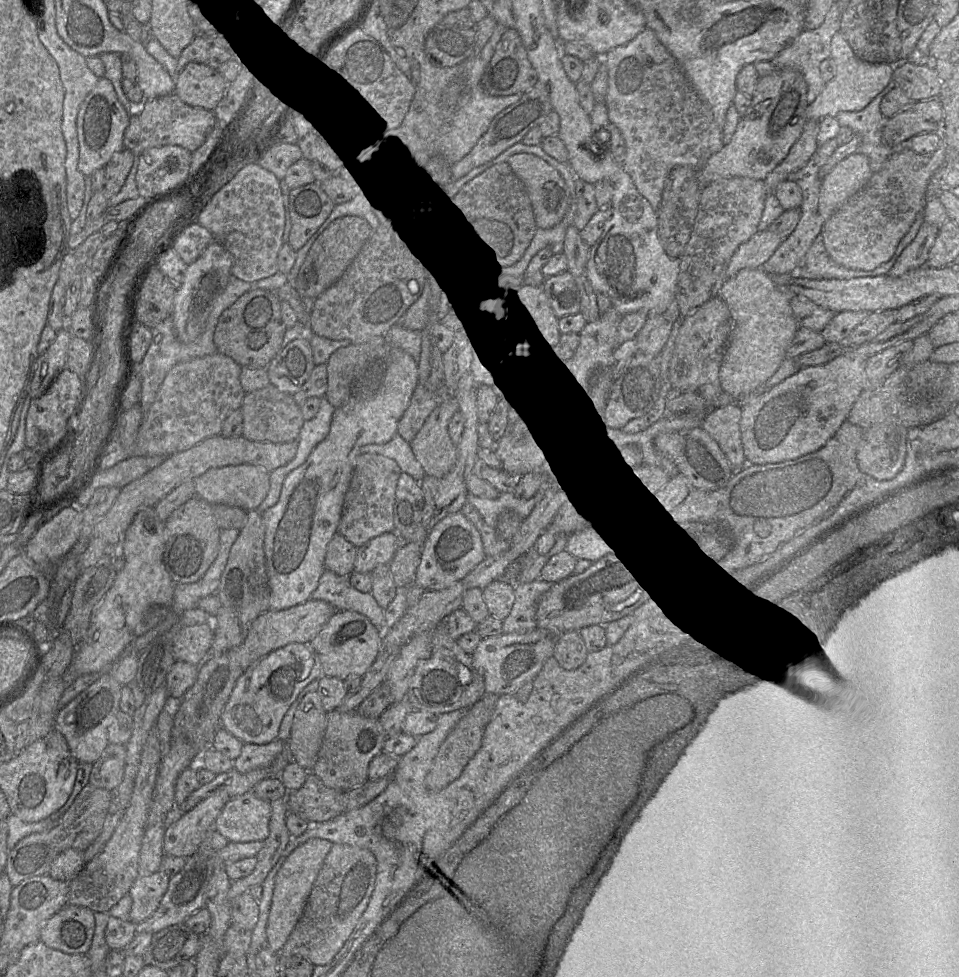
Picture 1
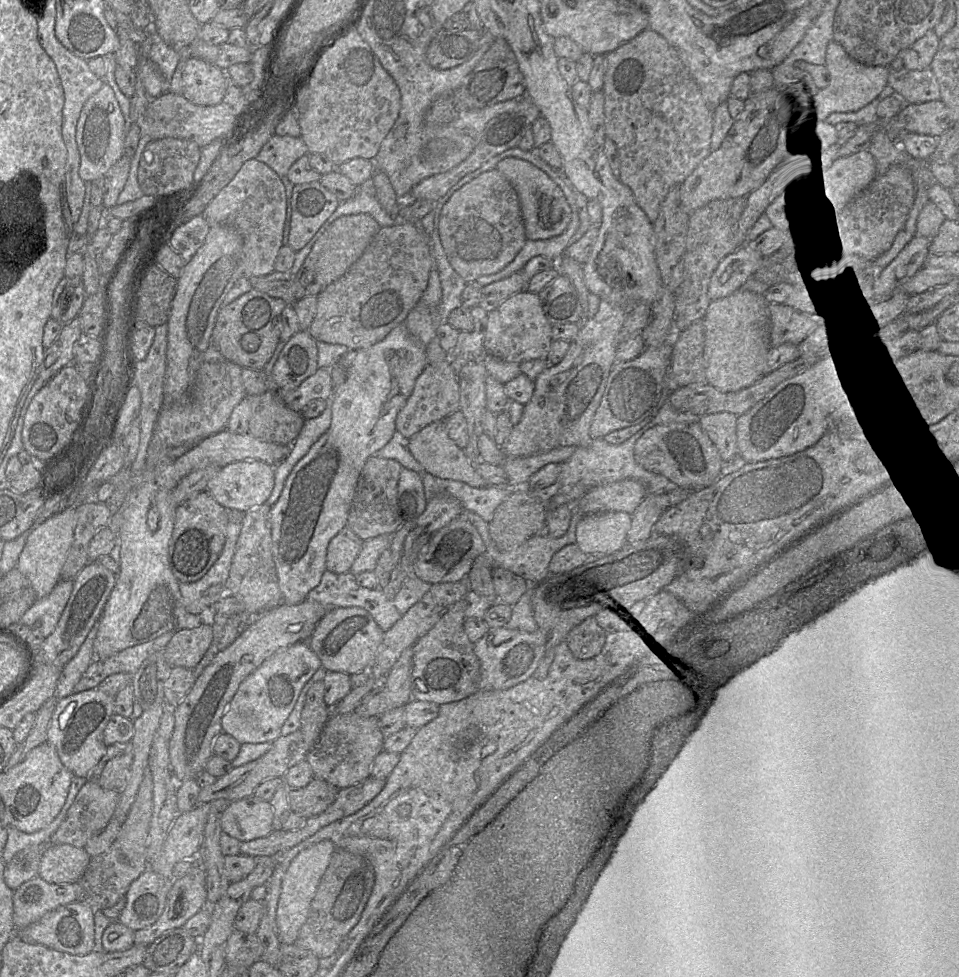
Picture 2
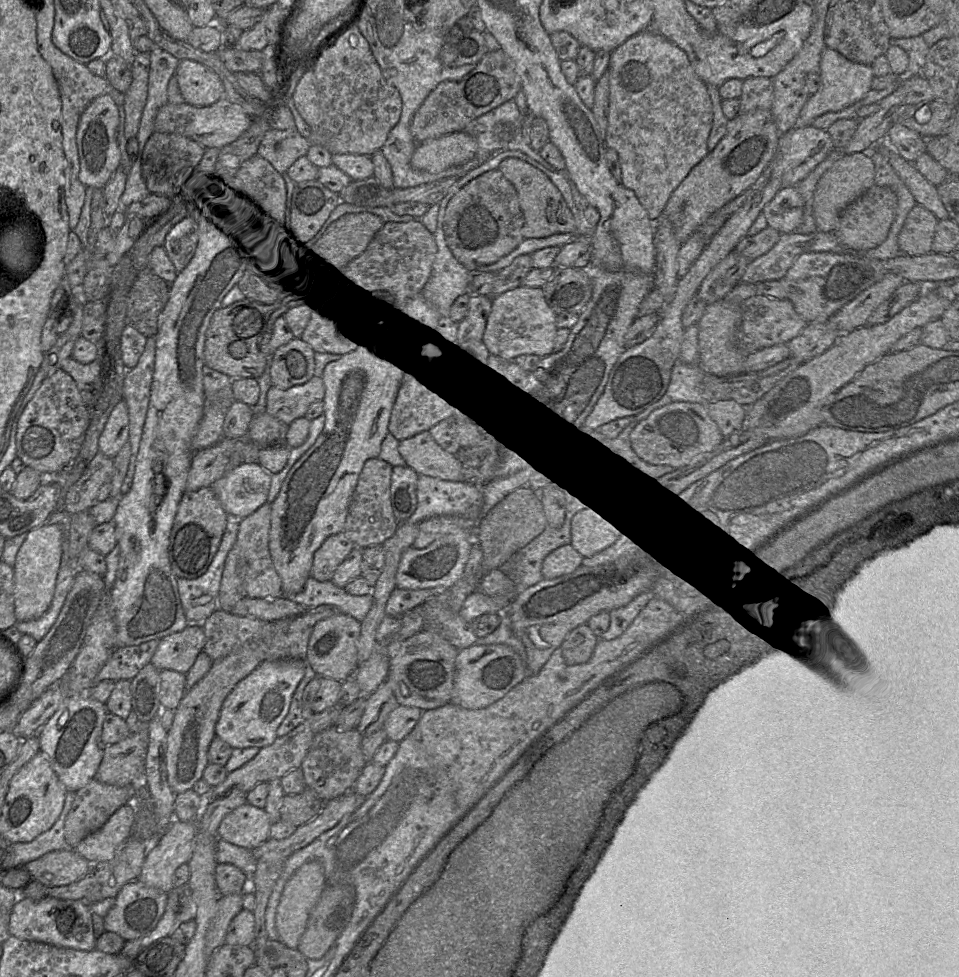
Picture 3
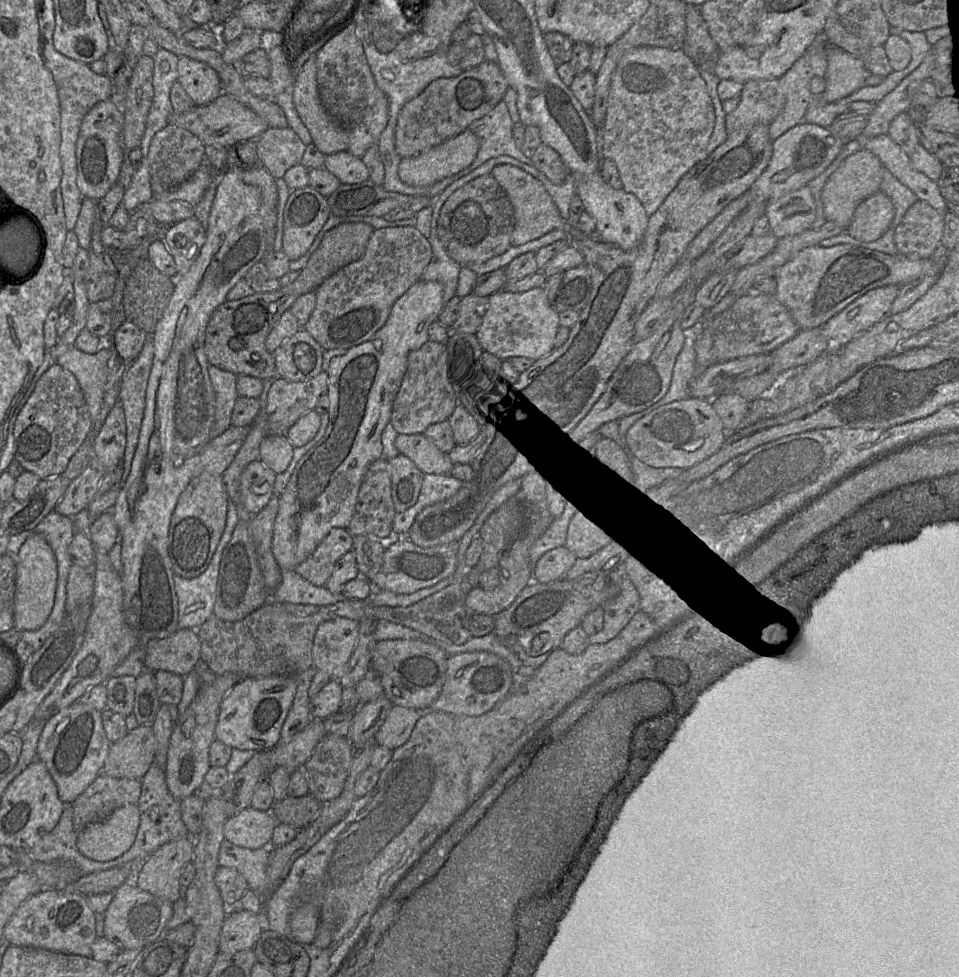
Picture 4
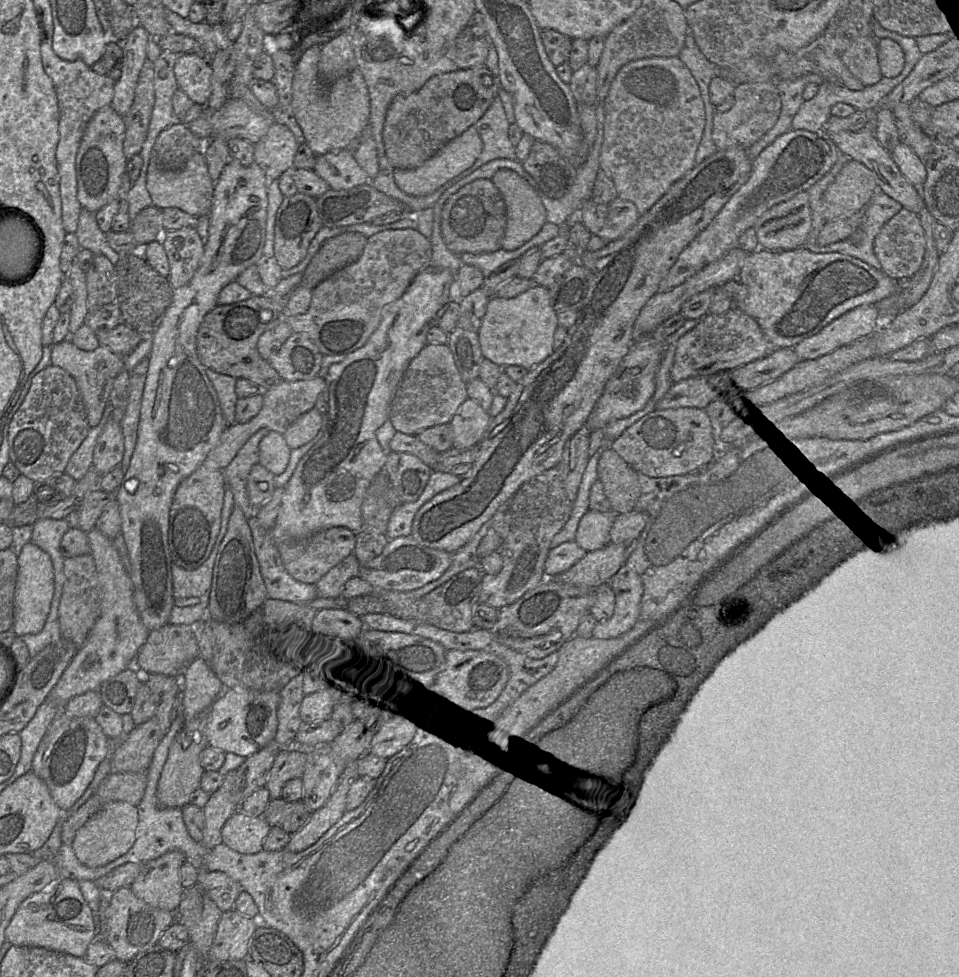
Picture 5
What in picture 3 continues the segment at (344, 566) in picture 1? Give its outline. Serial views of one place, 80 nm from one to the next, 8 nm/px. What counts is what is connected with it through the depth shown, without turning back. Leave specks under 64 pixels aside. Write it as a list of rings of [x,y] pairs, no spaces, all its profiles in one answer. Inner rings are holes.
[[[344,531],[329,536],[314,553],[310,577],[320,582],[331,581],[338,566],[355,547]]]

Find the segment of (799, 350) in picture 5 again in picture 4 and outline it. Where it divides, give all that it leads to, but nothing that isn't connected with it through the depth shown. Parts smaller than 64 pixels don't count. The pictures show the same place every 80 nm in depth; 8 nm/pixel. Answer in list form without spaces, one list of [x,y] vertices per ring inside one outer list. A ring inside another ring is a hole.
[[[889,285],[870,290],[819,327],[820,334],[828,341],[828,351],[844,346],[885,317],[898,289],[898,286]]]

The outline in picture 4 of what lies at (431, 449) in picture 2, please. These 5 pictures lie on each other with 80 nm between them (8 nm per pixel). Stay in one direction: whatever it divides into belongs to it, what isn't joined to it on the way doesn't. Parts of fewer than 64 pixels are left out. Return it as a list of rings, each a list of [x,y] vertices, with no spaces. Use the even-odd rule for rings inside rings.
[[[424,433],[398,434],[395,446],[412,460],[424,474],[451,474],[454,464]]]

